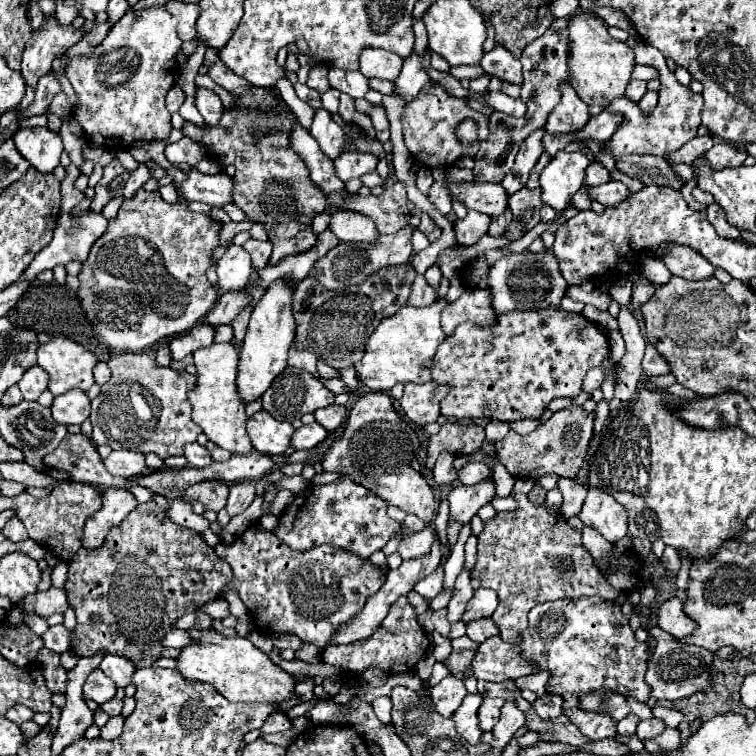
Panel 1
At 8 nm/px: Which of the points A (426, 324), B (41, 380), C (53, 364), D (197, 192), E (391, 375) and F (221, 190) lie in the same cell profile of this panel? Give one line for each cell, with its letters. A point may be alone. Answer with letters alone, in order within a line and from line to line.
A E
B
C
D F

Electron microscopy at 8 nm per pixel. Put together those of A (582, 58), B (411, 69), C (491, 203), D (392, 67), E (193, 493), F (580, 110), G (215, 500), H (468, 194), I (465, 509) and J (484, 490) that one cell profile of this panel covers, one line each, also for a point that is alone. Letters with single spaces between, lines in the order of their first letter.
A
B
C H
D
E G
F
I J

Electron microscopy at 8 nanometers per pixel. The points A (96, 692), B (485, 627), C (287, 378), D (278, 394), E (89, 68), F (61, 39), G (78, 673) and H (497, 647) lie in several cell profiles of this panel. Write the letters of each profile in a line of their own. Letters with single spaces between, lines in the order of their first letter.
A
B
C D
E
F
G
H

